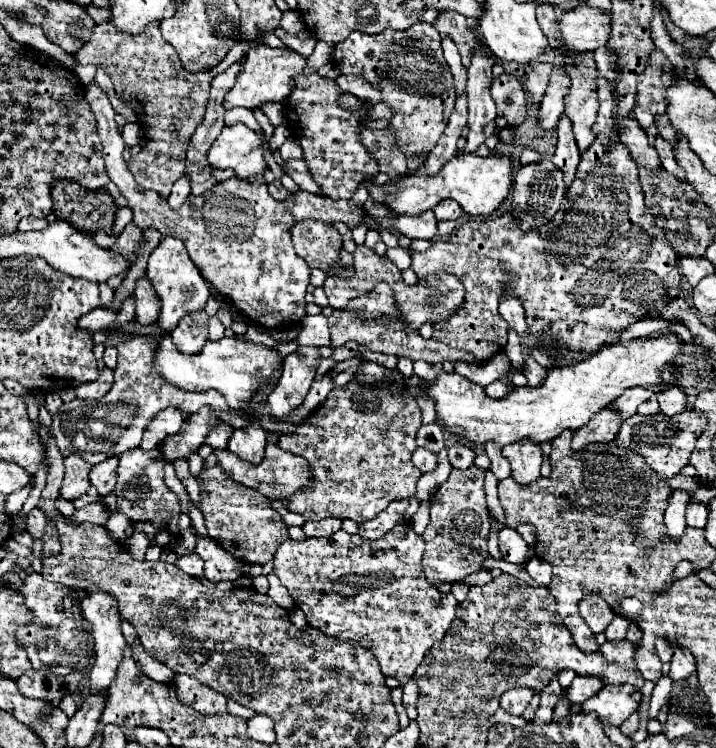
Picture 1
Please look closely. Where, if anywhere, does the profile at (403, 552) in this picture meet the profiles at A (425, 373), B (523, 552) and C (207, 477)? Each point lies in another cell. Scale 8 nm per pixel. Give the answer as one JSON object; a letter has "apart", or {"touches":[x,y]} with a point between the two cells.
{"A":"apart","B":"apart","C":{"touches":[278,547]}}

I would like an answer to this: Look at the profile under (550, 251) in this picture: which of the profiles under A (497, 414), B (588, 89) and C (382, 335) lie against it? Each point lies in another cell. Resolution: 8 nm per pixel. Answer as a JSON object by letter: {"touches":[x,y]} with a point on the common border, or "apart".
{"A":{"touches":[598,351]},"B":{"touches":[590,145]},"C":{"touches":[457,348]}}

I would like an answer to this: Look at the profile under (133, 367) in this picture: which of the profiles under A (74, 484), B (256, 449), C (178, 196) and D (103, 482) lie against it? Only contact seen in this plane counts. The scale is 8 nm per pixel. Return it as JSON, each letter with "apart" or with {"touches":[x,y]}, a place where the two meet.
{"A":{"touches":[80,456]},"B":{"touches":[245,425]},"C":"apart","D":{"touches":[105,459]}}

